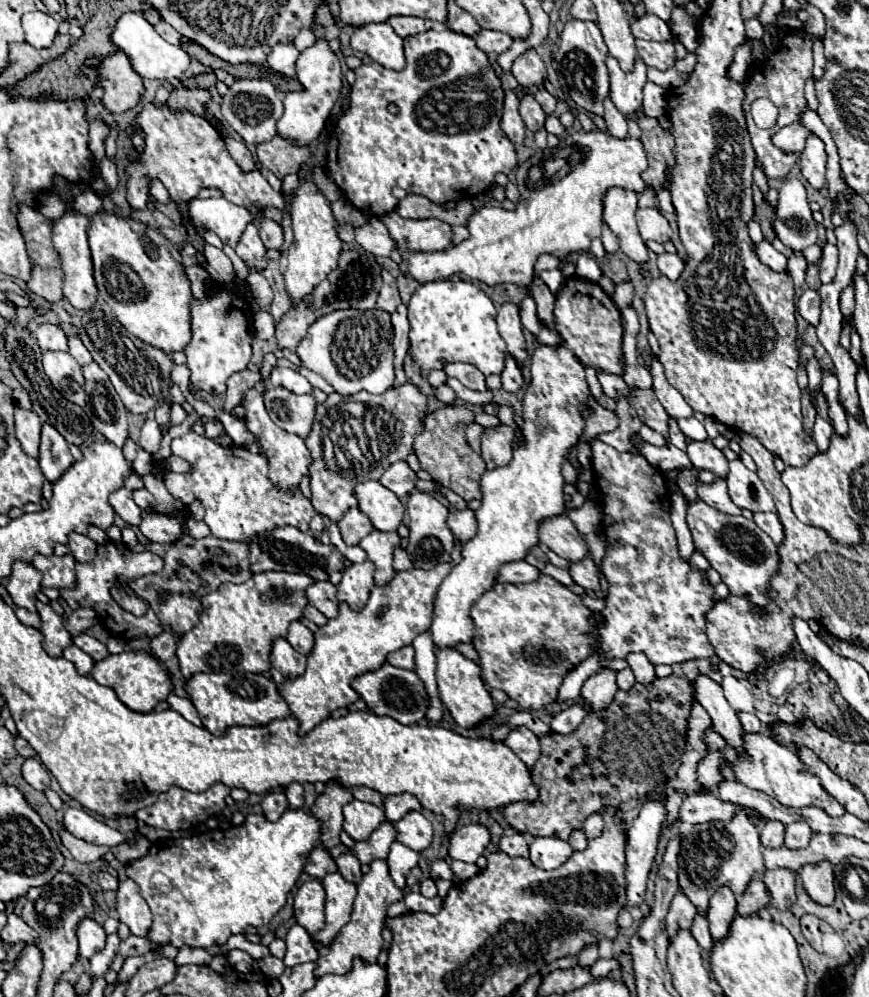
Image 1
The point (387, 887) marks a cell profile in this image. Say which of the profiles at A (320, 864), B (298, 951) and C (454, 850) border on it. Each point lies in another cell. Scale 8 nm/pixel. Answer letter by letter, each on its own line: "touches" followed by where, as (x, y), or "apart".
A: apart
B: touches (317, 953)
C: apart

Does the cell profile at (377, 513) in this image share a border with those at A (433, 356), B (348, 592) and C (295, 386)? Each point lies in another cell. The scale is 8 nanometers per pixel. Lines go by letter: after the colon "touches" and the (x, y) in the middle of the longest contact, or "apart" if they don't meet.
A: apart
B: apart
C: apart

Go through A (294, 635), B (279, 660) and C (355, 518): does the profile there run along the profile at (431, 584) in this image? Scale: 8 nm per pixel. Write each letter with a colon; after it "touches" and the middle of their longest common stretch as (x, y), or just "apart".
A: touches (312, 646)
B: touches (301, 673)
C: apart

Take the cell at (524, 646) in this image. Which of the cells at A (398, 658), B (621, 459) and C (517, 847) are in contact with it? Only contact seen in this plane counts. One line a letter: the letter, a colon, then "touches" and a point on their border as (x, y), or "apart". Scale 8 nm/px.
A: apart
B: touches (591, 631)
C: apart

